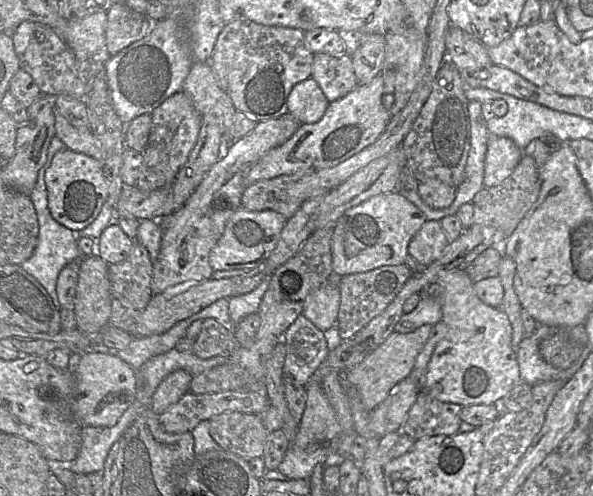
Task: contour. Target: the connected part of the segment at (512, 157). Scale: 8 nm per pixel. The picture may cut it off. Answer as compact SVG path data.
M489 134L484 165L484 187L501 184L513 173L522 155L523 151L510 138Z

